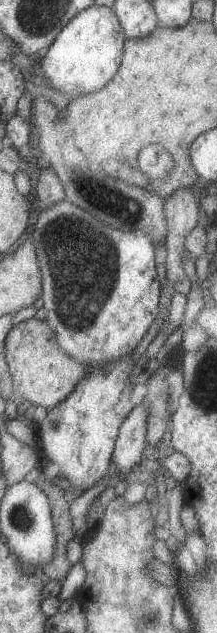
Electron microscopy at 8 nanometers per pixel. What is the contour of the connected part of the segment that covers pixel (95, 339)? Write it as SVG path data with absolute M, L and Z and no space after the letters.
M66 199L41 212L32 240L41 268L46 321L57 336L59 348L86 367L131 354L149 332L159 312L161 284L157 279L155 244L151 236L140 229L123 232L113 228Z

